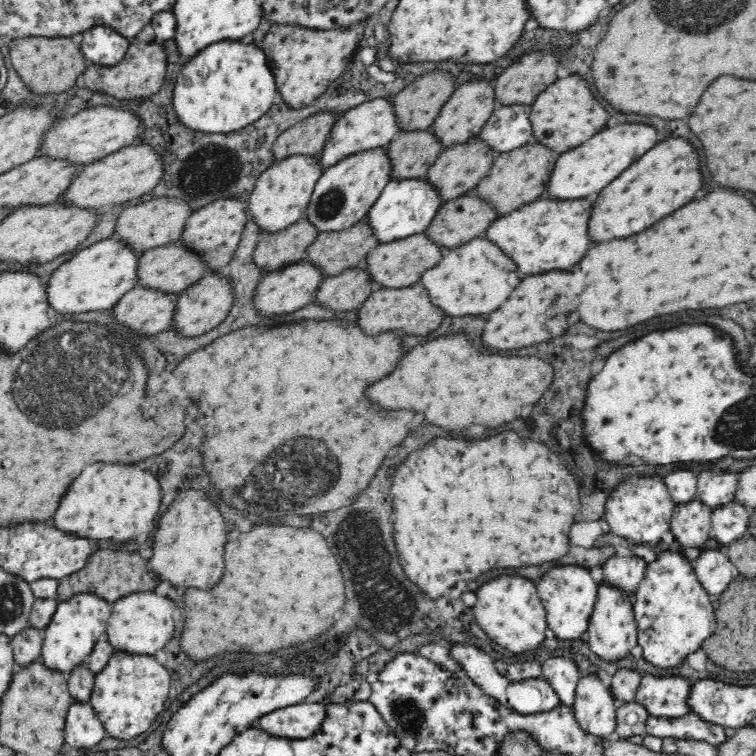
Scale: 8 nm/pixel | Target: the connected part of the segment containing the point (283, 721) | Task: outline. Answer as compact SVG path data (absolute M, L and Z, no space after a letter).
M325 701L318 703L298 703L294 706L274 710L261 716L251 727L262 729L270 736L286 739L305 739L326 718Z

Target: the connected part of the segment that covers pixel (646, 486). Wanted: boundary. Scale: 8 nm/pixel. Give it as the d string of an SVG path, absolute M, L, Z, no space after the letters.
M635 474L624 482L619 479L610 492L605 504L605 520L609 524L609 531L622 538L632 538L634 542L644 544L658 544L662 534L670 528L670 518L677 503L668 492L665 480L658 476L645 477Z

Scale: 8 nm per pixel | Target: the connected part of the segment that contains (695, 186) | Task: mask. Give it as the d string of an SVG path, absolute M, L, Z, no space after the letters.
M670 138L646 152L600 192L590 216L590 238L594 242L608 242L638 234L690 202L700 188L702 172L696 148L684 138Z

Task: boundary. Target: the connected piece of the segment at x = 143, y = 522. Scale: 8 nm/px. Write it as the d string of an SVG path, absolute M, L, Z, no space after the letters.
M92 464L72 482L70 490L64 494L60 508L56 510L52 522L58 530L78 534L82 538L114 540L126 542L138 534L148 534L156 528L160 506L160 486L158 480L138 466L116 466L116 464Z

